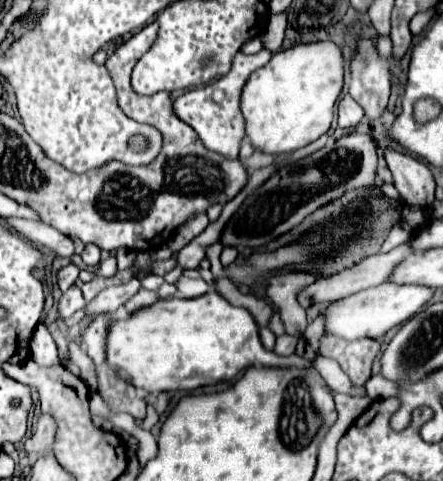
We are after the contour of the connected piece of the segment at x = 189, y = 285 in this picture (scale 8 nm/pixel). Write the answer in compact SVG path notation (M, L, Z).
M180 277L176 287L178 287L178 293L182 297L186 297L186 299L200 297L200 295L204 295L210 289L208 283L204 283L204 279L188 279L188 277Z

